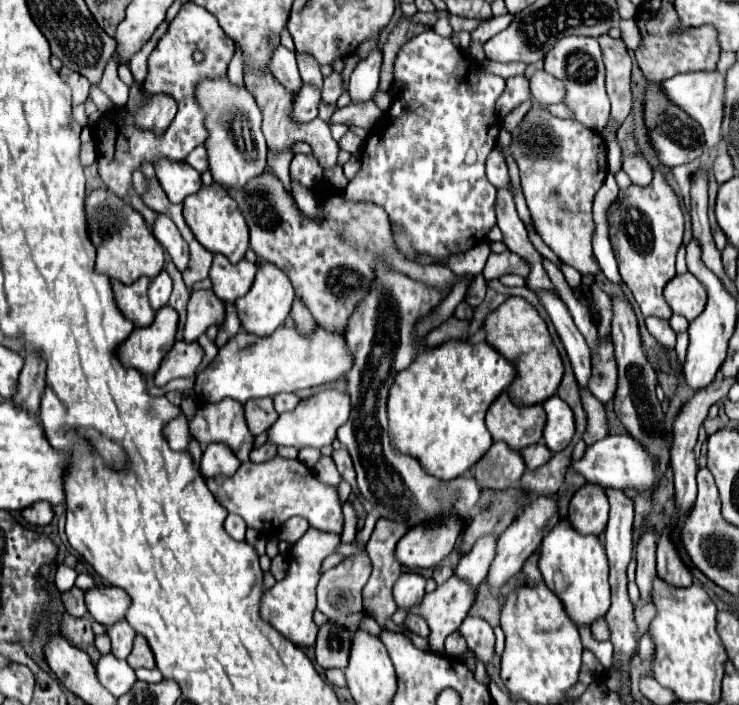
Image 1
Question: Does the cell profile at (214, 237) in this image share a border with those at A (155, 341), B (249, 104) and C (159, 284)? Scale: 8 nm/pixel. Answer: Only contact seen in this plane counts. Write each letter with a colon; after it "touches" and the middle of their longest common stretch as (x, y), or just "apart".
A: apart
B: touches (221, 186)
C: apart

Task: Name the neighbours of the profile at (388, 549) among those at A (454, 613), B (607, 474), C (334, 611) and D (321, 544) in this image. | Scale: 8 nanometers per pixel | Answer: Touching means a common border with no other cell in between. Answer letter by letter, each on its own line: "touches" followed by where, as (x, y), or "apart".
A: touches (393, 615)
B: apart
C: touches (368, 578)
D: apart

